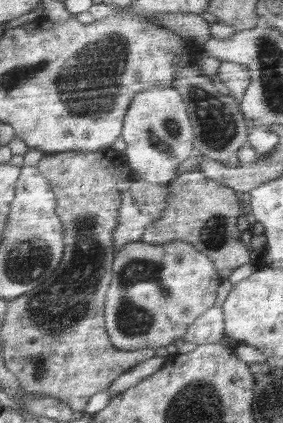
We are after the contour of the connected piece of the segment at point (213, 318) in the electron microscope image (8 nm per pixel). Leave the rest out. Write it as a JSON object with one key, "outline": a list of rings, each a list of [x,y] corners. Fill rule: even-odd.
{"outline":[[[214,304],[193,324],[190,324],[189,330],[183,336],[186,342],[196,343],[218,343],[224,336],[224,313],[222,306]]]}

